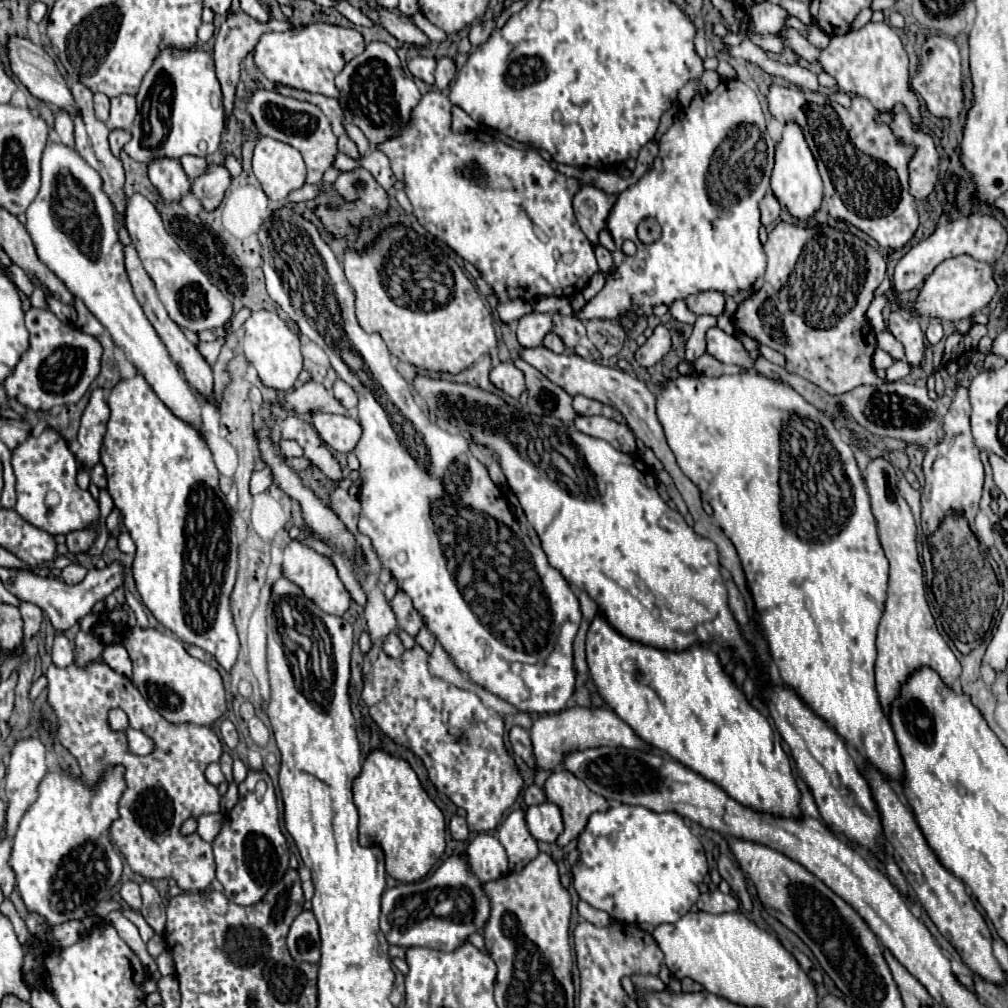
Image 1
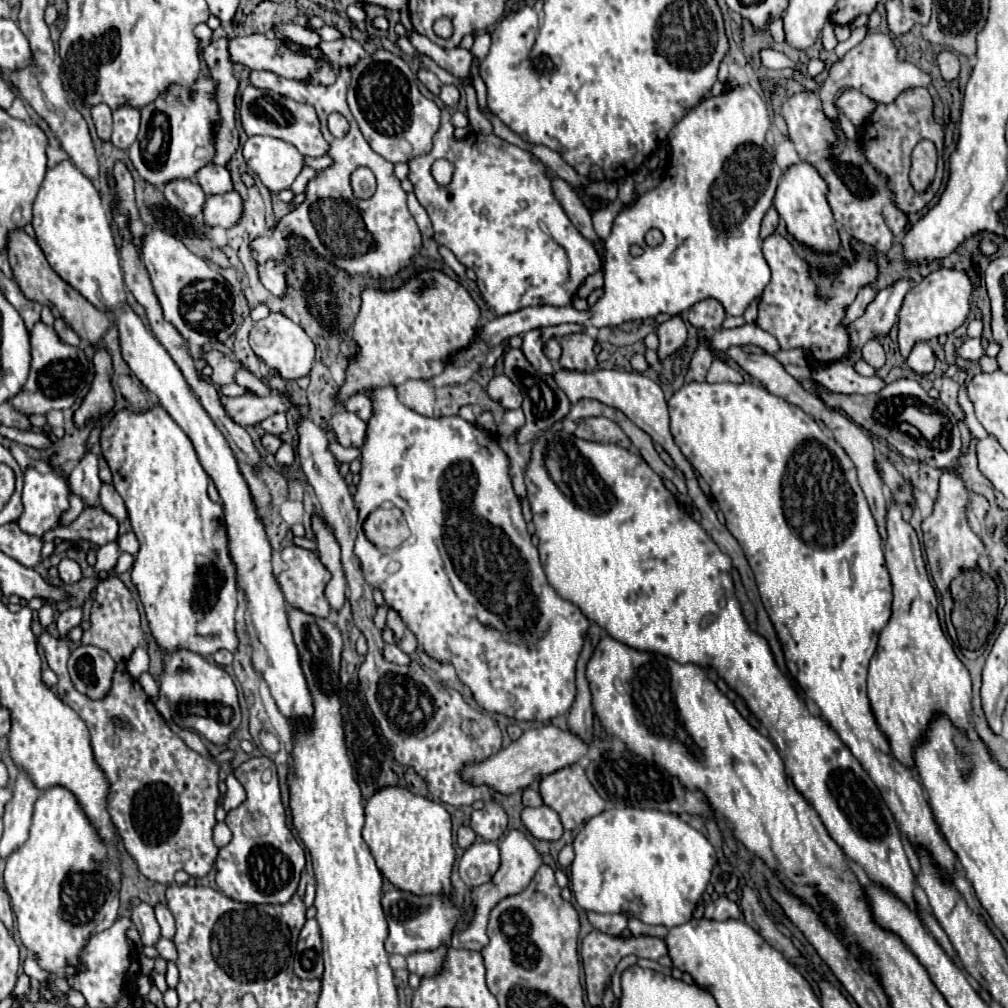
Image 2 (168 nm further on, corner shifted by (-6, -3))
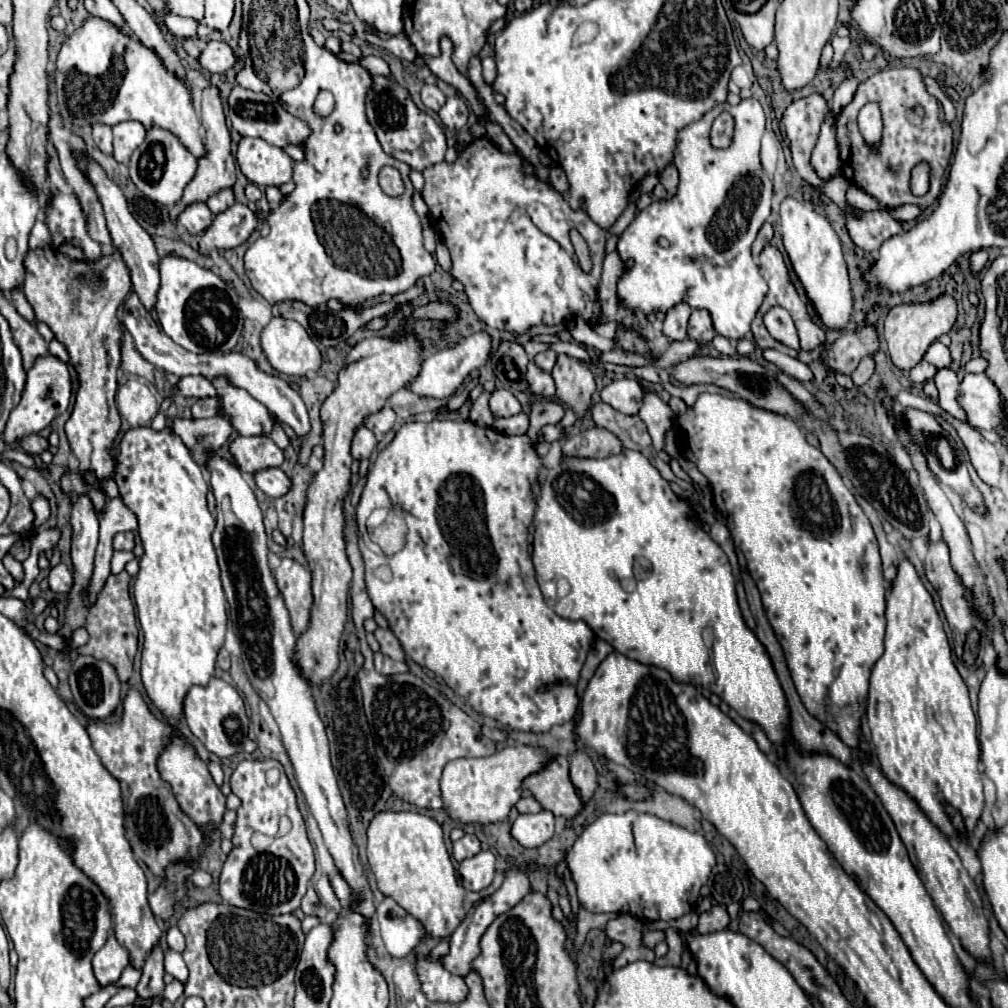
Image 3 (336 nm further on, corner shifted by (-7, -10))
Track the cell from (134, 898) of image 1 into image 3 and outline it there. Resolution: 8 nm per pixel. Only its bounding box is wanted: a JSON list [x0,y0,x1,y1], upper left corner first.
[135,944,165,998]

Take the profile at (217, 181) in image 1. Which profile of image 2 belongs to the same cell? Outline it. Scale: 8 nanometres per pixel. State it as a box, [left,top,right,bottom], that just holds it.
[204,191,244,229]

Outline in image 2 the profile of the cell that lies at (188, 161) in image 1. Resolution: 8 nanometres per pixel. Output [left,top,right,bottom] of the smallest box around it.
[196,163,232,195]

